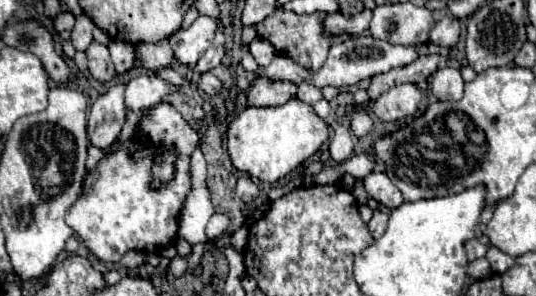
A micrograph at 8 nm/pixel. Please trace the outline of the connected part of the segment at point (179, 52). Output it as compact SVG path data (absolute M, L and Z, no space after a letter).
M199 16L187 30L177 30L169 42L175 58L185 66L195 66L201 54L211 46L217 22L209 16Z

